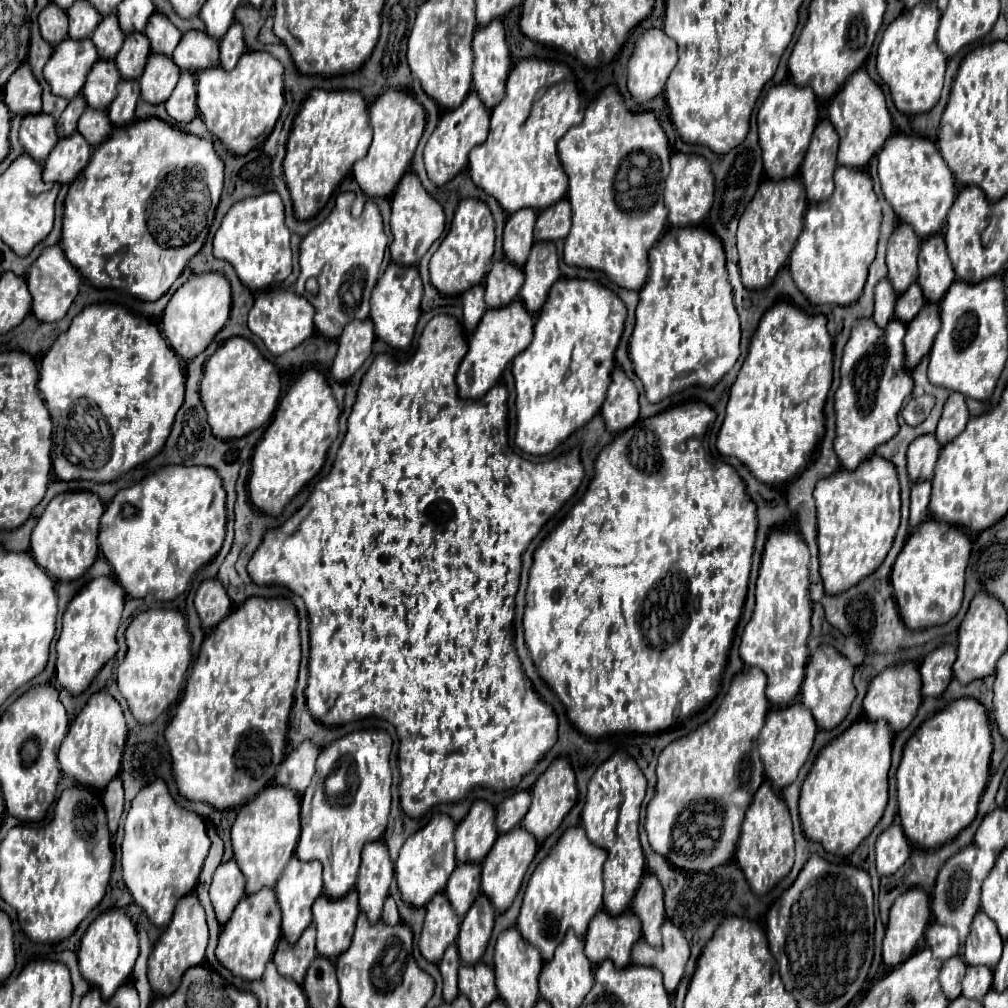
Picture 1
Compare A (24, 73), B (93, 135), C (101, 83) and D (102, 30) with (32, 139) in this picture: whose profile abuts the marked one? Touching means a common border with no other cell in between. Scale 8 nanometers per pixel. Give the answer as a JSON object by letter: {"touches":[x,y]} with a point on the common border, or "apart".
{"A":{"touches":[32,113]},"B":"apart","C":"apart","D":"apart"}

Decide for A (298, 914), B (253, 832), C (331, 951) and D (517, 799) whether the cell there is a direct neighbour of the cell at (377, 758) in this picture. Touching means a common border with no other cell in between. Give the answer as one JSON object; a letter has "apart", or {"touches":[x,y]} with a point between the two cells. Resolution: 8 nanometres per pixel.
{"A":{"touches":[321,868]},"B":{"touches":[299,824]},"C":{"touches":[339,897]},"D":"apart"}

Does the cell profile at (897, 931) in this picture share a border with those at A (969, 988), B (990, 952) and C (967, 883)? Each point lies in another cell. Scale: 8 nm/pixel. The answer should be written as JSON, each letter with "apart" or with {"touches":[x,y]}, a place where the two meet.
{"A":"apart","B":"apart","C":{"touches":[930,908]}}

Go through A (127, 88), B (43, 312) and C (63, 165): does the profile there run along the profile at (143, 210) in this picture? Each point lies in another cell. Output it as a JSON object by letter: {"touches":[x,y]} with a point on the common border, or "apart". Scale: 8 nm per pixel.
{"A":{"touches":[124,125]},"B":{"touches":[70,261]},"C":{"touches":[84,167]}}

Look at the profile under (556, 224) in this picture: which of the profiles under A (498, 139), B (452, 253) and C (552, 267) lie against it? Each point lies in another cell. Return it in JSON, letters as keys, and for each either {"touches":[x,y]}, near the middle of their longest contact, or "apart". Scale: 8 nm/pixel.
{"A":{"touches":[553,203]},"B":"apart","C":{"touches":[543,240]}}

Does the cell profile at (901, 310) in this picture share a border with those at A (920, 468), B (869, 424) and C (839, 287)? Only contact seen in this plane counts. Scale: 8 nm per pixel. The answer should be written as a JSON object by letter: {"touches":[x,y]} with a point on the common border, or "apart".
{"A":"apart","B":{"touches":[900,320]},"C":"apart"}

